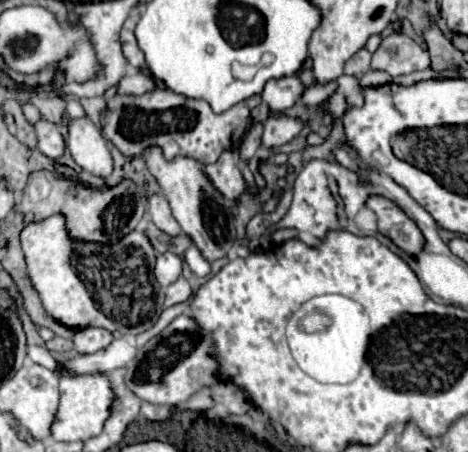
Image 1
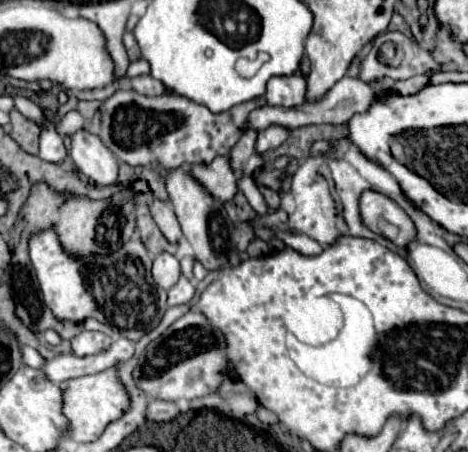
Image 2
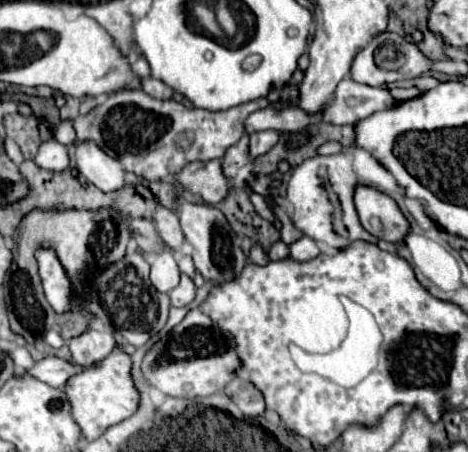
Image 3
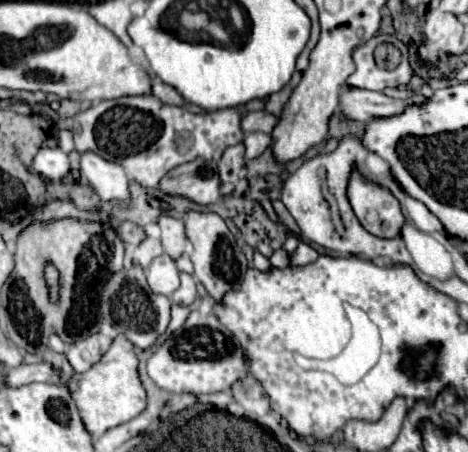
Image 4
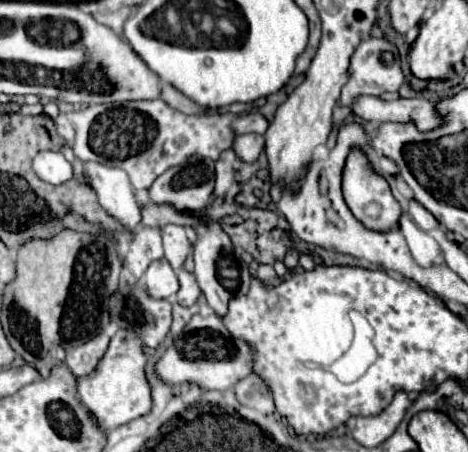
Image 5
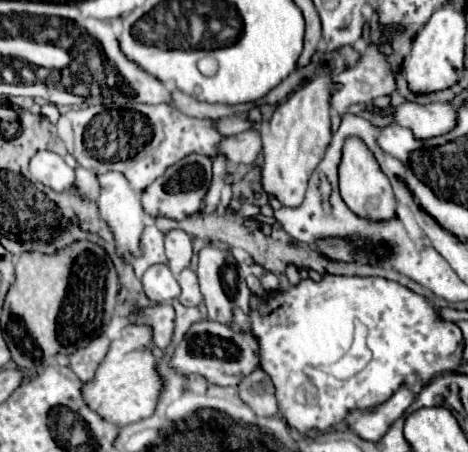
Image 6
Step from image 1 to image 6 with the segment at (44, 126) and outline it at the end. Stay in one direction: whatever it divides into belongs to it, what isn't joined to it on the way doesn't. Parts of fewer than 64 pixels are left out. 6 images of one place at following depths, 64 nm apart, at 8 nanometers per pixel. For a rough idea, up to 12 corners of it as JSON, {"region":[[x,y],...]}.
{"region":[[38,152],[30,174],[54,192],[74,186],[74,170],[54,152]]}

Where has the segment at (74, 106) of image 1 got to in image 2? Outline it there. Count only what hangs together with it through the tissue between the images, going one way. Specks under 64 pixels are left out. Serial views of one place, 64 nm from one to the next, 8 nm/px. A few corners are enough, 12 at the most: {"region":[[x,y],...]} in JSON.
{"region":[[76,110],[56,124],[62,138],[72,136],[84,124]]}

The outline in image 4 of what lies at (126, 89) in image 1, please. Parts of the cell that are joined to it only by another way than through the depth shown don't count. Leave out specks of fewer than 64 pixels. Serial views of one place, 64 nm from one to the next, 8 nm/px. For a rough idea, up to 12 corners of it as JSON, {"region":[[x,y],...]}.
{"region":[[156,80],[152,94],[164,104],[180,106],[186,100],[176,92],[176,88]]}

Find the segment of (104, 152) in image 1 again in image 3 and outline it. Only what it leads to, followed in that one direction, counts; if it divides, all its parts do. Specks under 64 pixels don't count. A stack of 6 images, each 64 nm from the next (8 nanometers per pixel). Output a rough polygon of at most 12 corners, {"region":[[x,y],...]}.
{"region":[[76,142],[76,168],[102,192],[124,188],[124,168]]}

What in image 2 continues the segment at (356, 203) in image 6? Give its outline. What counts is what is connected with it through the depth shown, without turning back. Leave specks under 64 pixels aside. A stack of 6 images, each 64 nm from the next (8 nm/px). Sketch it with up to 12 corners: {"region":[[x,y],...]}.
{"region":[[360,196],[366,228],[408,246],[416,228],[388,196]]}

